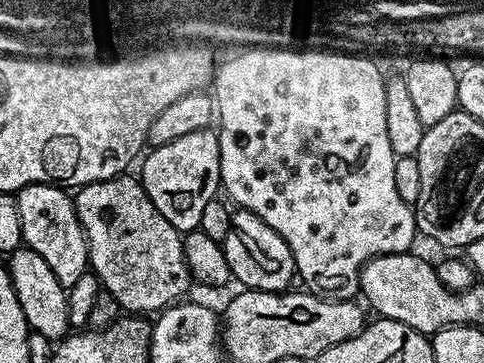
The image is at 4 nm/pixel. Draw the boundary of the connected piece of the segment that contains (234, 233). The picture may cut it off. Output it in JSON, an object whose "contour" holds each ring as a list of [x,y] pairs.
{"contour":[[[241,210],[235,211],[230,217],[230,229],[226,239],[221,241],[221,245],[222,253],[228,258],[230,275],[235,281],[239,280],[242,283],[239,285],[243,289],[256,292],[285,292],[293,285],[290,283],[295,283],[294,259],[288,242],[284,242],[284,238],[280,238],[280,234],[276,234],[276,230],[272,230],[272,226],[268,226],[268,222],[256,218],[256,214]]]}

